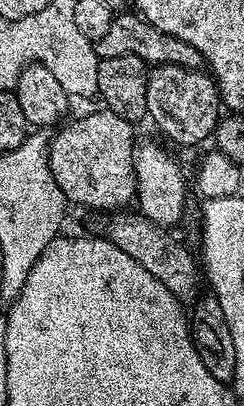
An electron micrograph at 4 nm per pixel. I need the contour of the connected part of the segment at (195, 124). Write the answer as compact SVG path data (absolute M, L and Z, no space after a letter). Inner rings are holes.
M166 62L154 65L148 73L146 112L154 124L181 146L197 146L208 138L210 141L223 117L216 81L204 69L192 70Z

